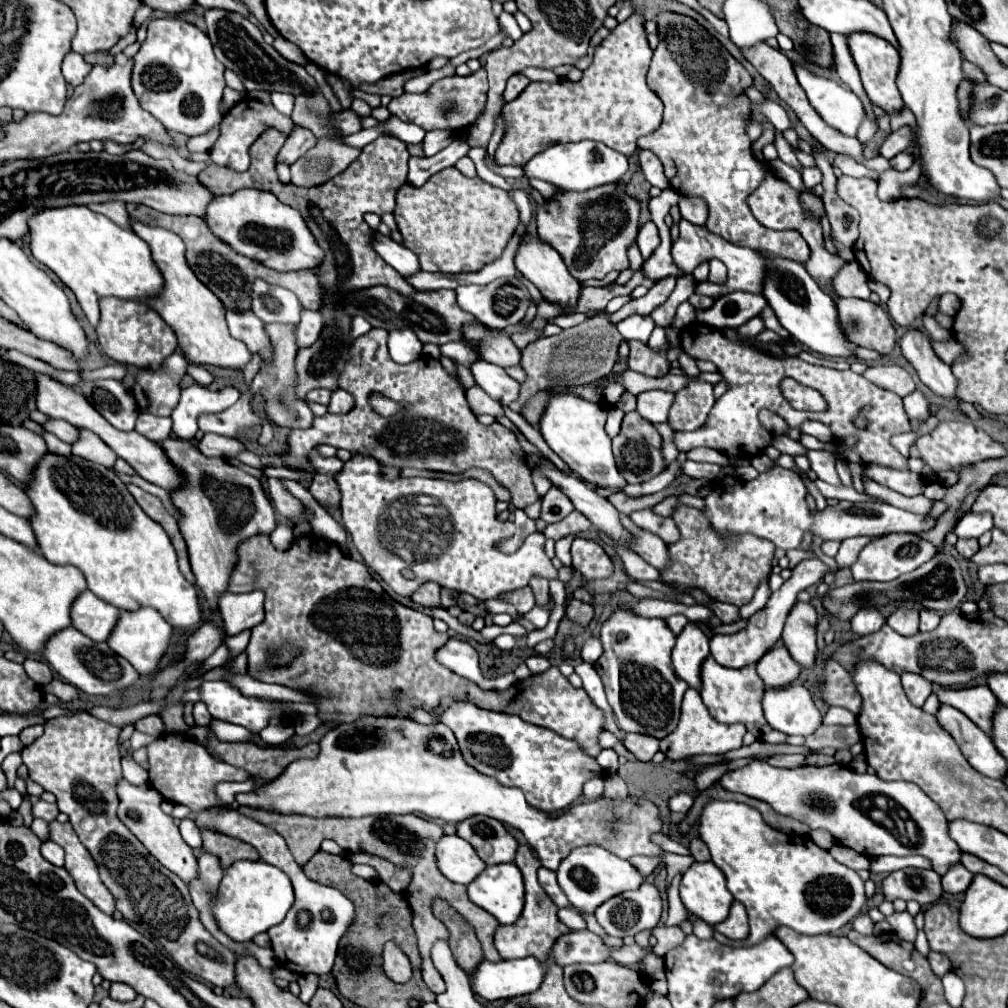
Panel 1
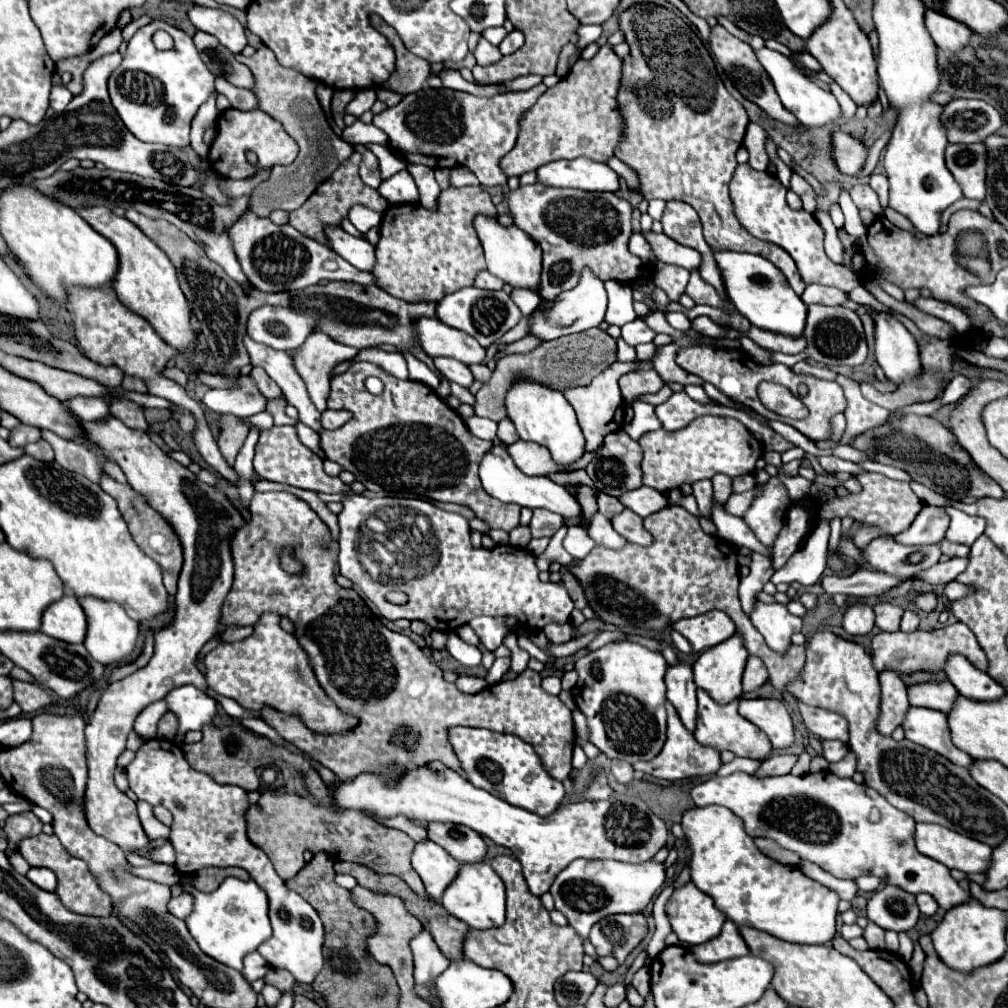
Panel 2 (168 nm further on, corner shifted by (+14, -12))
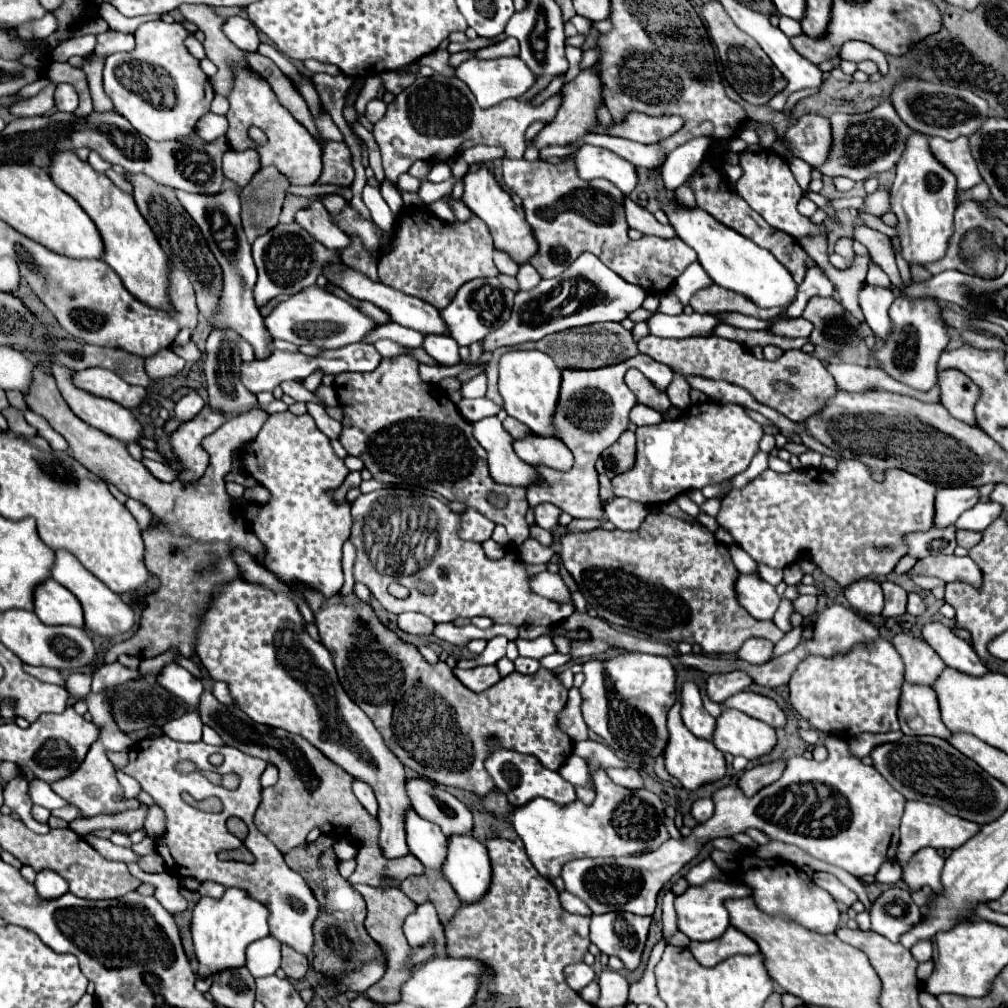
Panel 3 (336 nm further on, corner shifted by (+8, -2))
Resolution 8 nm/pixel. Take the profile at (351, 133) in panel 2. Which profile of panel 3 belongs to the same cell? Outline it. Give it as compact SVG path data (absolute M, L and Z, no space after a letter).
M372 99L368 105L366 105L366 119L370 119L372 123L380 121L386 113L386 103L382 99Z

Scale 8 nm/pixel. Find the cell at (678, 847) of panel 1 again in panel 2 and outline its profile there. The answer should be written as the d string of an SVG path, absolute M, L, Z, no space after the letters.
M692 881L674 889L666 903L666 915L678 939L682 943L700 945L716 937L726 921L724 913L718 913L710 895L696 889Z

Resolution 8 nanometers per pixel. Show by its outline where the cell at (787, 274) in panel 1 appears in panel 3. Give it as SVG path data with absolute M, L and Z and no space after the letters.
M660 191L656 199L660 203L660 209L668 215L670 225L676 229L676 235L698 253L700 265L716 285L746 295L758 307L788 307L794 301L798 285L794 283L790 271L780 261L776 261L776 257L770 251L760 249L750 239L722 225L704 209L690 209L680 205L676 201L674 191Z

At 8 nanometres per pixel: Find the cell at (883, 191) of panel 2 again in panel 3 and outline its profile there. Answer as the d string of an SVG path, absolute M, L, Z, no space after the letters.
M878 189L876 193L866 195L864 205L862 205L858 211L868 213L868 215L876 215L876 217L888 213L888 211L890 211L890 195L888 195L888 191Z

